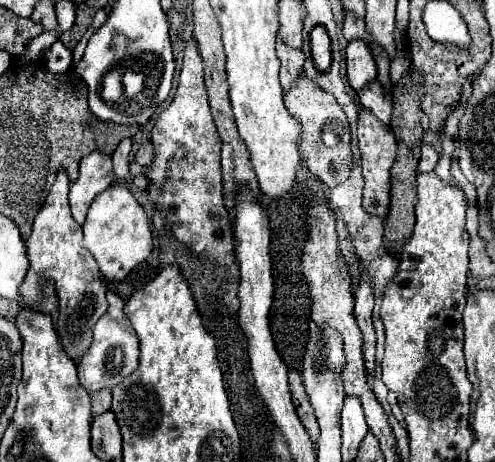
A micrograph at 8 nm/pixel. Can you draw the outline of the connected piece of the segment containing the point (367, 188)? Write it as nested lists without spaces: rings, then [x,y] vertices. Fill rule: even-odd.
[[[362,109],[358,117],[358,149],[360,149],[360,163],[362,163],[362,177],[364,177],[364,193],[362,205],[368,213],[384,217],[390,205],[390,167],[396,157],[396,139],[388,125],[378,121],[370,109]]]

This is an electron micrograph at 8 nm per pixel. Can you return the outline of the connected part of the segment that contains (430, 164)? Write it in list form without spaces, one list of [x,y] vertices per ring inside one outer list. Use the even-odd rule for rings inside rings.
[[[422,145],[422,157],[420,157],[420,163],[418,163],[418,171],[422,171],[422,173],[434,171],[438,157],[440,155],[438,155],[438,151],[434,151],[432,145]]]

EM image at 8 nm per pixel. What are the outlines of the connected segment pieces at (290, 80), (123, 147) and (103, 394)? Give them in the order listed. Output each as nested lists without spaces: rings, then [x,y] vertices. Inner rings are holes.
[[[282,41],[276,43],[276,53],[278,59],[282,61],[280,69],[280,83],[282,89],[288,91],[296,83],[296,79],[302,75],[302,65],[304,65],[304,53],[300,49],[290,49]]]
[[[126,137],[118,143],[116,151],[112,153],[112,165],[114,165],[114,173],[116,173],[118,179],[130,179],[130,175],[128,175],[130,149],[132,149],[132,141]]]
[[[100,391],[90,395],[92,397],[92,415],[102,415],[110,409],[110,393],[108,391]]]

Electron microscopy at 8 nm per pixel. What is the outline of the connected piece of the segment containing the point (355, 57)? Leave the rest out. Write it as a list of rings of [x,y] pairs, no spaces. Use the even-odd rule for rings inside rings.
[[[364,41],[348,43],[346,67],[348,67],[348,83],[356,93],[360,93],[362,87],[376,77],[376,61],[368,45],[364,45]]]

